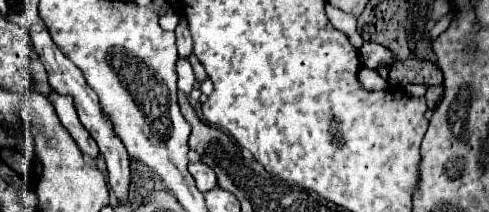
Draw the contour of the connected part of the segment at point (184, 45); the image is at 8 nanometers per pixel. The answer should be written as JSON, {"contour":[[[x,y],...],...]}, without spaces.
{"contour":[[[185,17],[180,19],[177,28],[174,30],[174,34],[176,34],[178,56],[180,58],[188,58],[190,52],[192,52],[192,36]]]}

